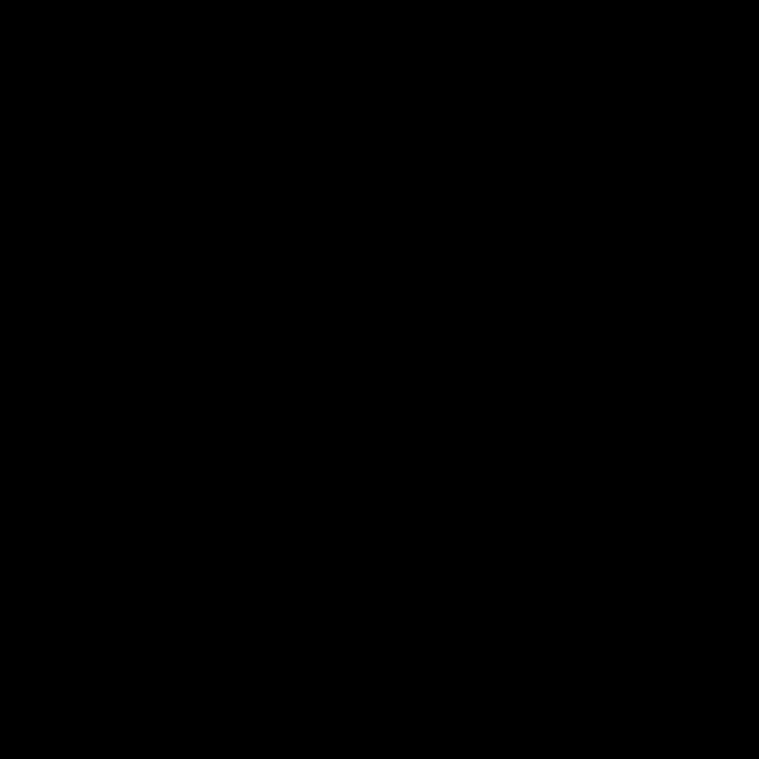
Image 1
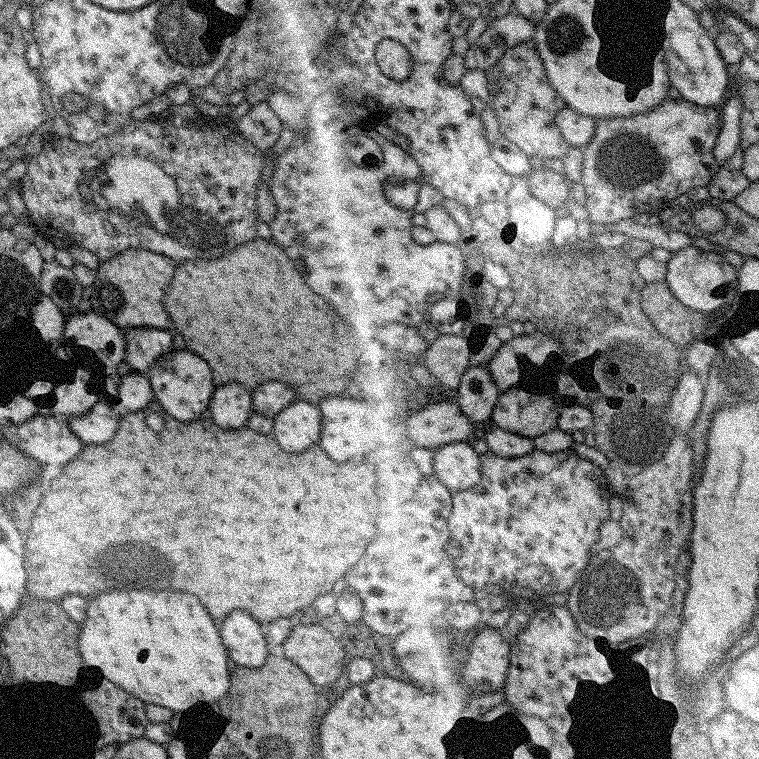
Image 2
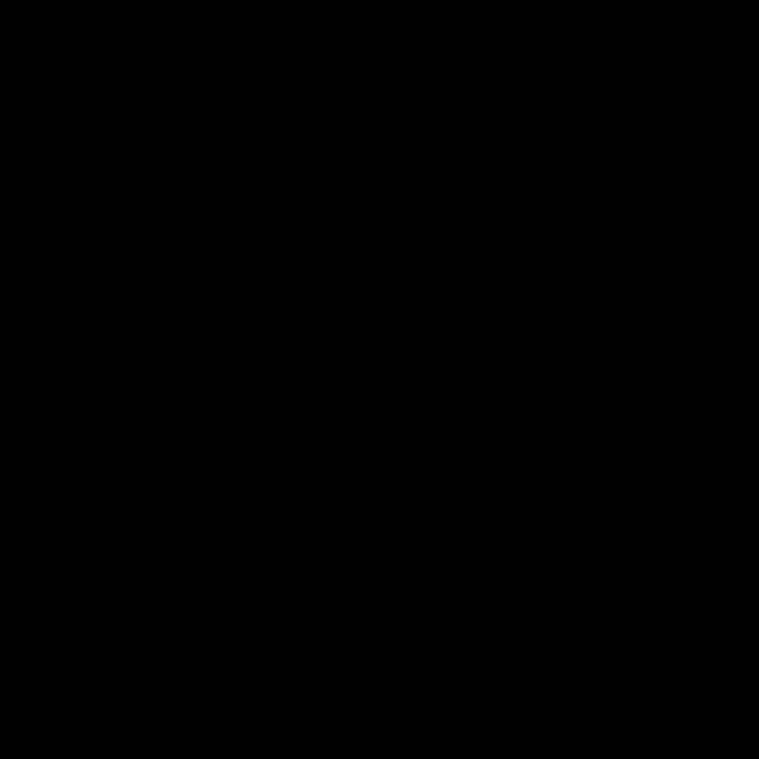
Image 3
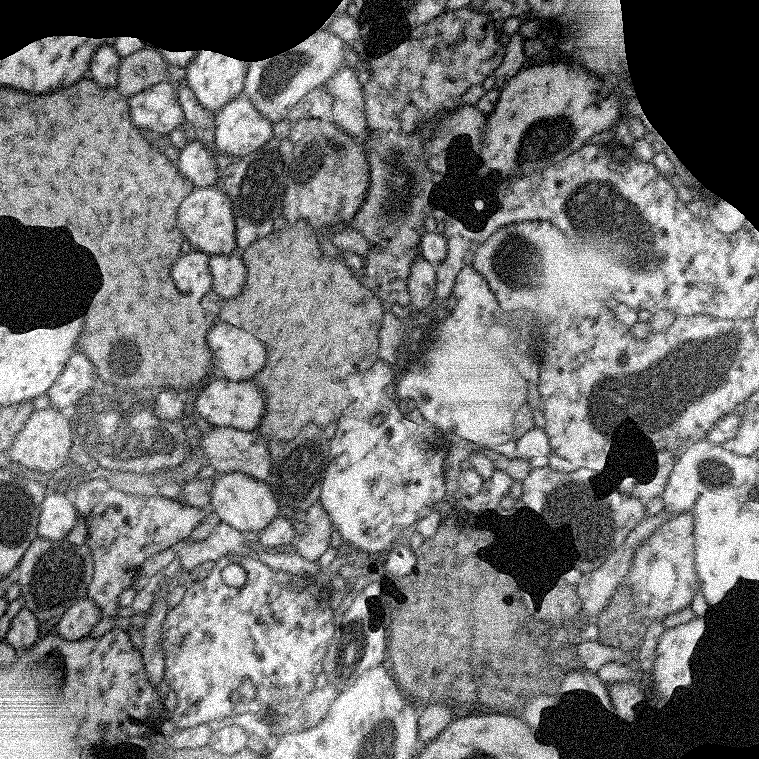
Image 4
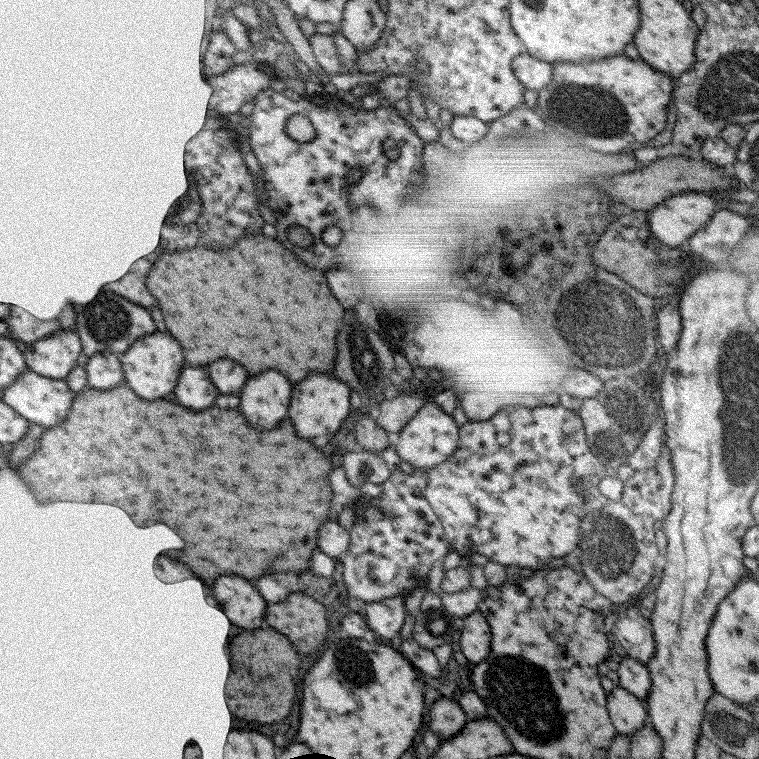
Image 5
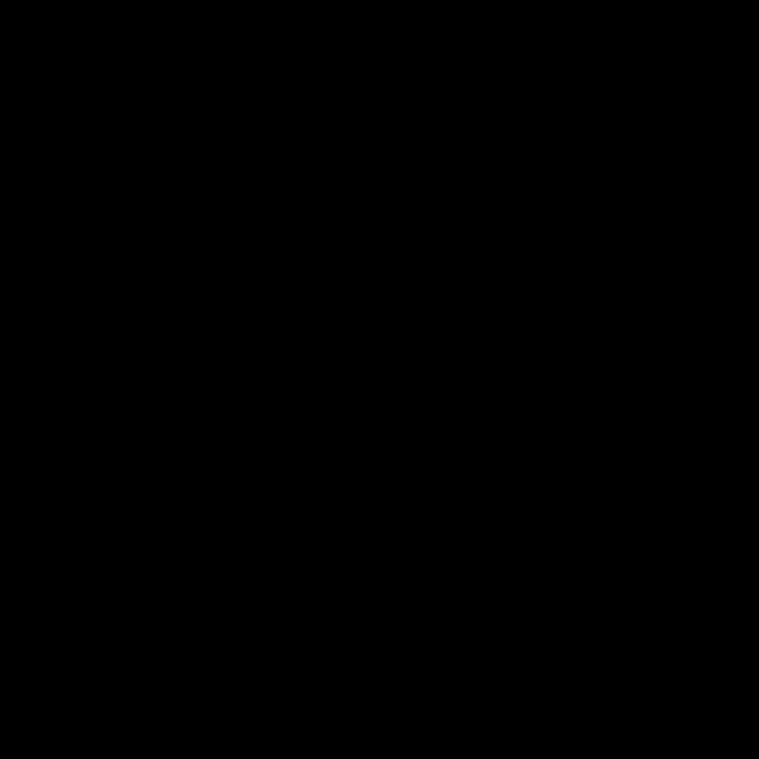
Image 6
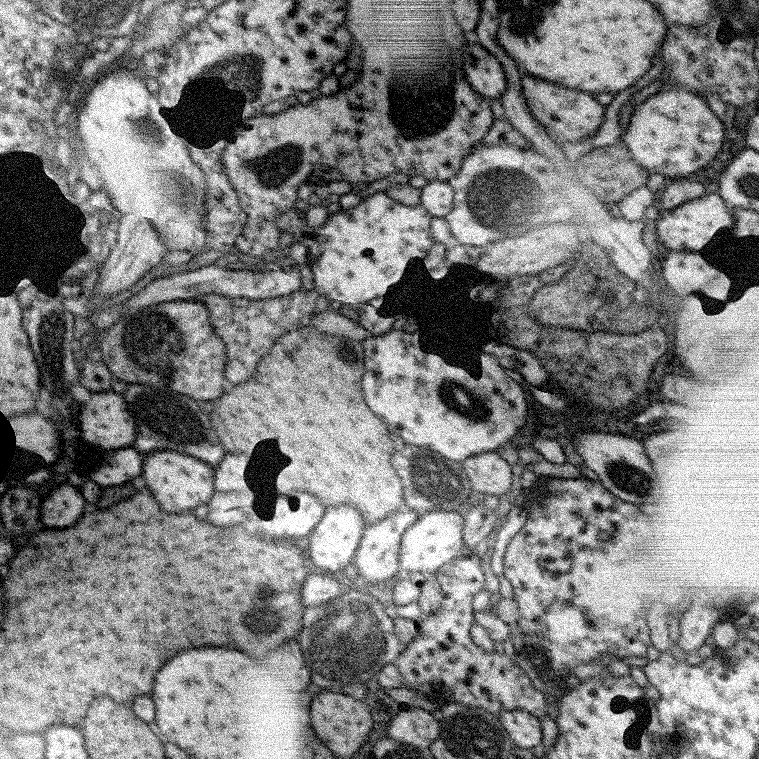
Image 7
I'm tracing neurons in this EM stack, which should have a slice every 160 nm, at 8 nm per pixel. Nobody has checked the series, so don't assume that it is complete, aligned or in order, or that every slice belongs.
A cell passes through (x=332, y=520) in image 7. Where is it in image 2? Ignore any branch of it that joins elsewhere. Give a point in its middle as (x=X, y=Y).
(x=349, y=432)

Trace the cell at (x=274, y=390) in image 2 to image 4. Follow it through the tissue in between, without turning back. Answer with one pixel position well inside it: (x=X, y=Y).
(x=228, y=273)

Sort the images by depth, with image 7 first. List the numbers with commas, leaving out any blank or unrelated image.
7, 4, 5, 2

